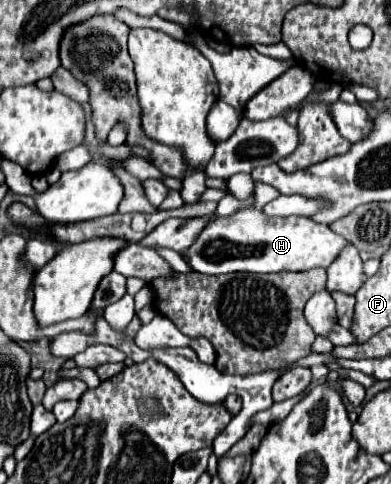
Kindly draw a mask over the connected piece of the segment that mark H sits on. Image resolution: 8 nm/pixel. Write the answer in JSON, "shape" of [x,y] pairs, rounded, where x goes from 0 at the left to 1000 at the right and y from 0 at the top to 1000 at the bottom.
{"shape":[[[673,378],[652,382],[652,419],[632,432],[611,432],[586,448],[545,448],[504,486],[494,506],[458,527],[488,548],[494,560],[524,568],[565,568],[565,564],[719,564],[719,560],[790,560],[806,552],[836,556],[882,514],[887,498],[872,486],[857,486],[836,465],[816,465],[785,448],[688,448],[673,440],[673,424],[703,411],[714,399]]]}

